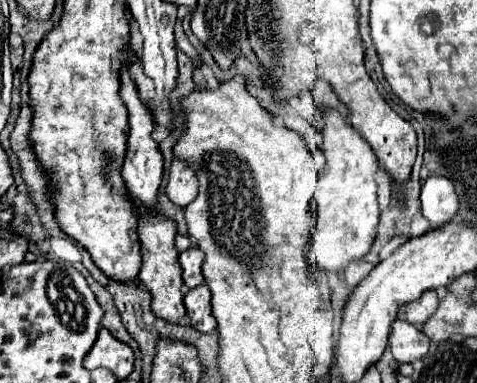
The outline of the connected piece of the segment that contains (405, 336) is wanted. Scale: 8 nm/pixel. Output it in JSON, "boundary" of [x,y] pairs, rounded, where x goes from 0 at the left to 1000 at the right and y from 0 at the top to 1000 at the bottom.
{"boundary":[[[828,838],[816,875],[820,922],[832,948],[866,948],[895,927],[899,880],[849,838]]]}

